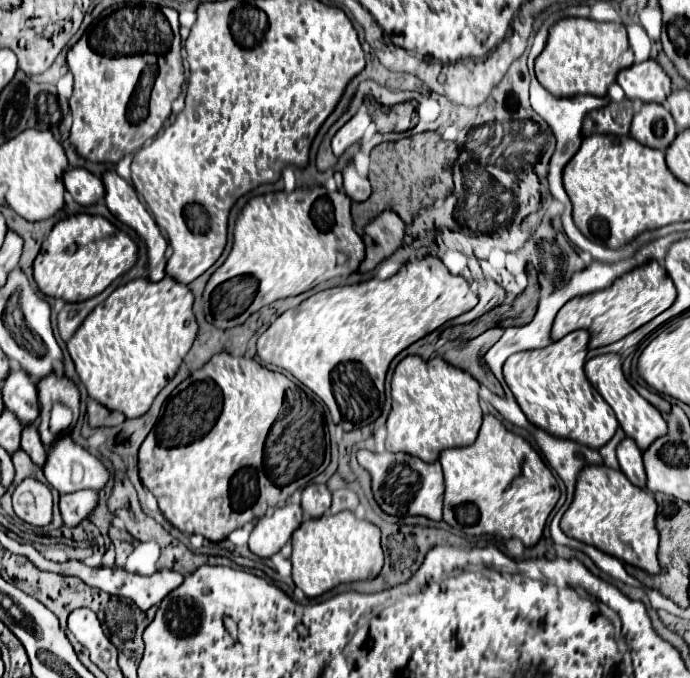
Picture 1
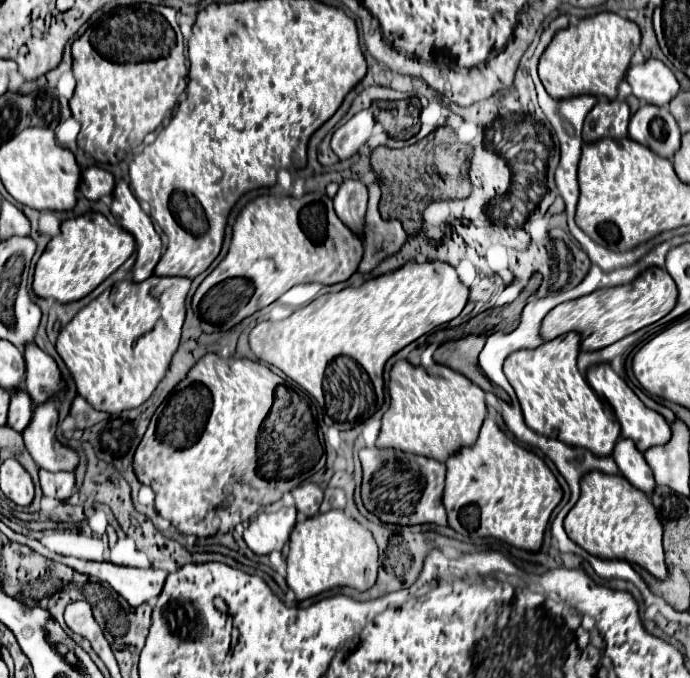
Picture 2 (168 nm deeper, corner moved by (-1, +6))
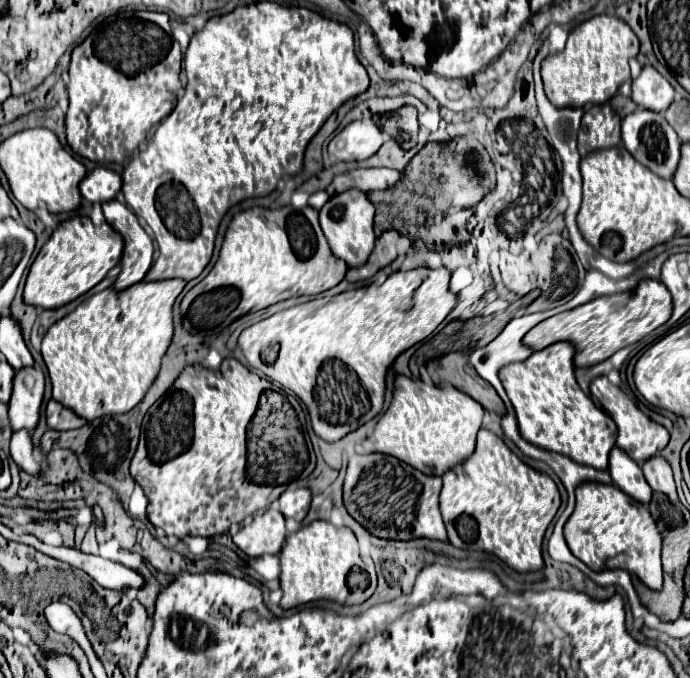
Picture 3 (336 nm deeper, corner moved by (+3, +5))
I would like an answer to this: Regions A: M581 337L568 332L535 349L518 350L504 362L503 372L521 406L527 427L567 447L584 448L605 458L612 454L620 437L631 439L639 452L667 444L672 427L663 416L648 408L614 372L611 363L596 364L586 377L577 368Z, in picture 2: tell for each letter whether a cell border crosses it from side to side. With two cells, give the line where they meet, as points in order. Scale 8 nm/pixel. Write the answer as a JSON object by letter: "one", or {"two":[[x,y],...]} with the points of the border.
{"A":{"two":[[586,377],[585,381],[589,386],[610,406],[620,426],[620,436]]}}

